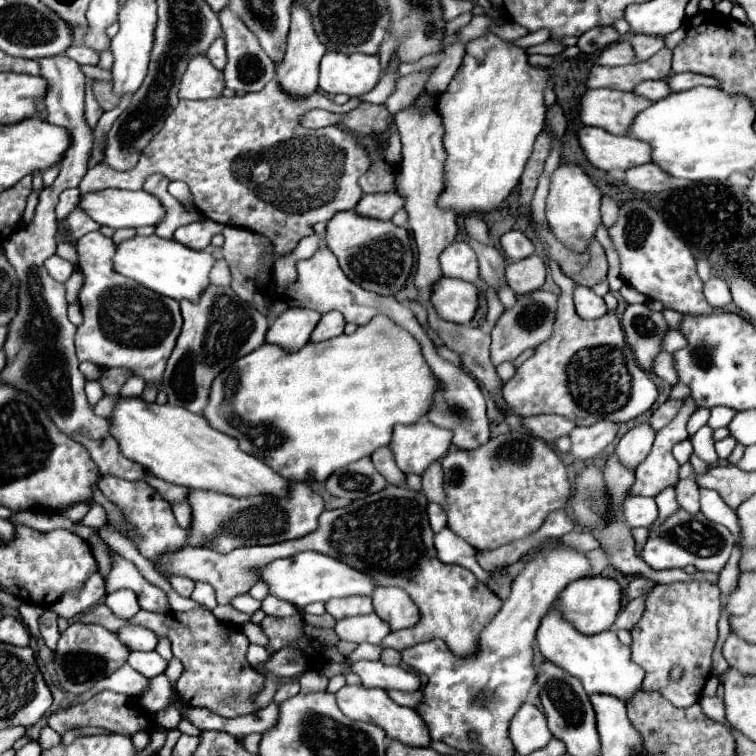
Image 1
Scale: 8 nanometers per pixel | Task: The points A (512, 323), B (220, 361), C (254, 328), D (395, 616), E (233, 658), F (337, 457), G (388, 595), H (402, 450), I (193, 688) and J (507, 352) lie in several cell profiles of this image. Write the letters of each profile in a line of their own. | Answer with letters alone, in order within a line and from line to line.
A J
B C
D G
E I
F
H

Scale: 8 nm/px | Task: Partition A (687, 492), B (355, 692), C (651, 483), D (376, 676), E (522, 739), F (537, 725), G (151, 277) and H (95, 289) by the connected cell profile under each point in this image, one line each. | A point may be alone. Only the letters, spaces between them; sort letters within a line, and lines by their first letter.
A
B
C
D
E F
G
H

